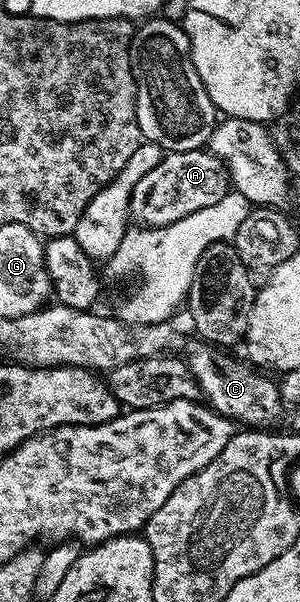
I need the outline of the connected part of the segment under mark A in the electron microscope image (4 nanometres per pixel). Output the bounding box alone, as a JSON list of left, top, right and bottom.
[130,150,231,227]

